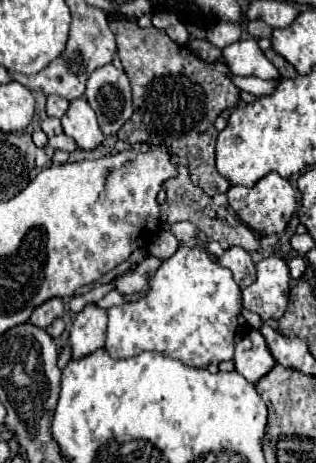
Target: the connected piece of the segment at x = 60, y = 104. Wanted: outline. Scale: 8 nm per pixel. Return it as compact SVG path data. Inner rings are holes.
M49 95L47 97L47 115L63 117L67 109L69 109L69 101L67 99L61 99L59 95Z

